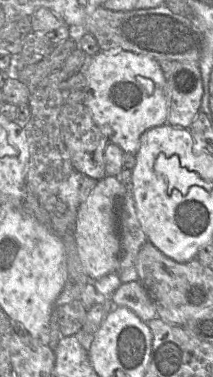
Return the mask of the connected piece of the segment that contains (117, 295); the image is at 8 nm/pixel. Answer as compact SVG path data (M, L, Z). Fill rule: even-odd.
M139 280L121 283L111 297L115 306L130 309L145 323L157 316L156 306Z

